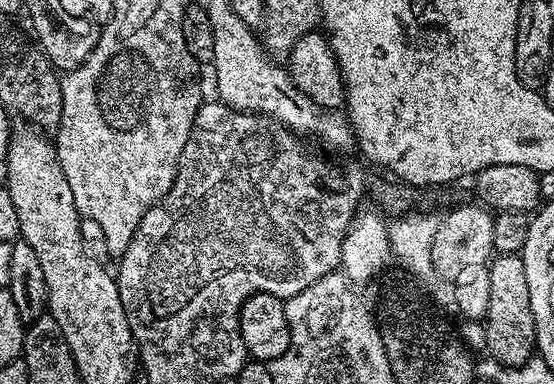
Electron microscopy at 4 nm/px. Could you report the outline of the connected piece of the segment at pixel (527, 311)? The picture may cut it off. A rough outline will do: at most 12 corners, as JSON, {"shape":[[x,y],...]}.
{"shape":[[517,253],[489,261],[486,352],[503,367],[536,356]]}

